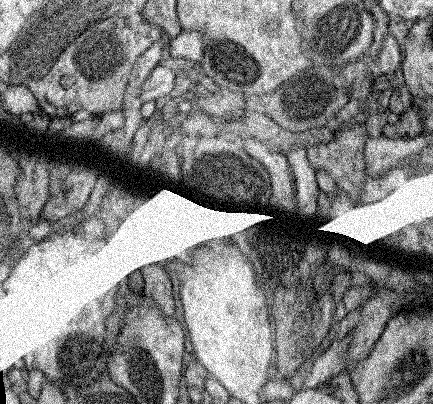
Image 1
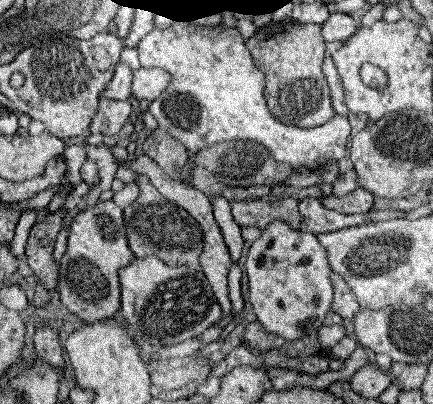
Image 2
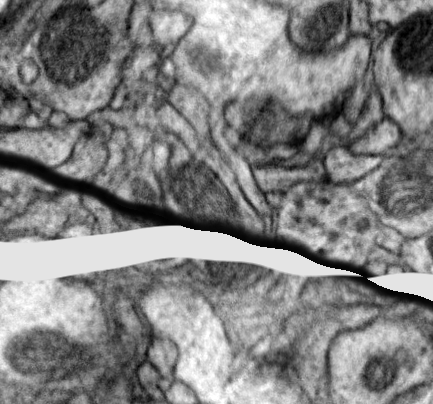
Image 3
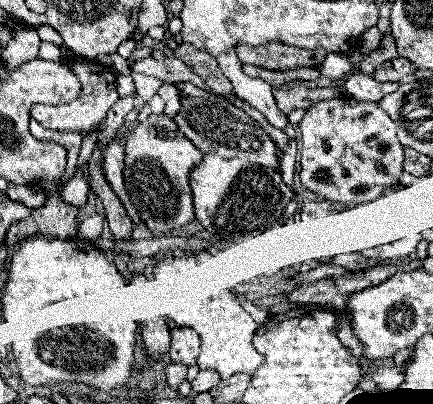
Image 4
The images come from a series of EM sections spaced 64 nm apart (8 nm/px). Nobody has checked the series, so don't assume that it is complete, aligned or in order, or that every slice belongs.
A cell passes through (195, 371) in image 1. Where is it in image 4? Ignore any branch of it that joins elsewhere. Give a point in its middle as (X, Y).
(176, 374)

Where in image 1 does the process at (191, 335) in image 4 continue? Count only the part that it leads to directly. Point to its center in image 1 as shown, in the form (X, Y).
(216, 390)

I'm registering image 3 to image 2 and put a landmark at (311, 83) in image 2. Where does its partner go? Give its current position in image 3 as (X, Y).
(329, 9)

